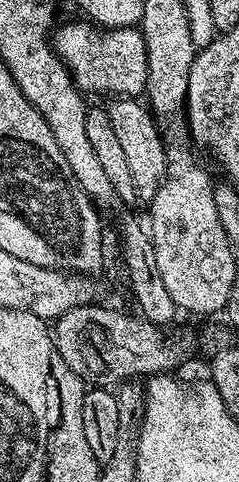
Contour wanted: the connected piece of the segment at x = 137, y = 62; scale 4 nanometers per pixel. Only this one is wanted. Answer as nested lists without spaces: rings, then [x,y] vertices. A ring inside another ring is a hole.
[[[80,19],[58,28],[58,35],[67,39],[61,54],[73,74],[73,81],[84,94],[103,93],[107,89],[125,97],[137,97],[146,92],[147,51],[140,28],[111,27],[100,31],[88,20]],[[121,91],[122,93],[117,93]],[[141,93],[141,94],[139,94]]]

